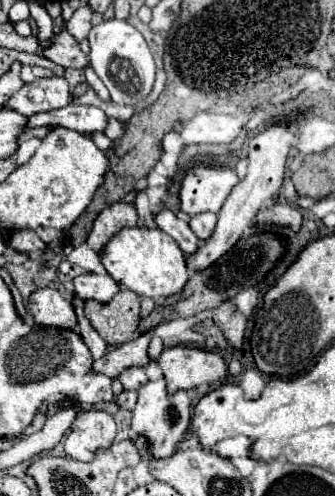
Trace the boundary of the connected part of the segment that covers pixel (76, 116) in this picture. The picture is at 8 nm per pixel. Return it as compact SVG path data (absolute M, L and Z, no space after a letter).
M68 103L62 109L54 109L48 113L36 113L28 119L30 127L42 127L42 125L60 125L78 133L94 133L100 131L104 133L108 125L108 117L102 109L98 107L86 107L86 105L76 105Z

